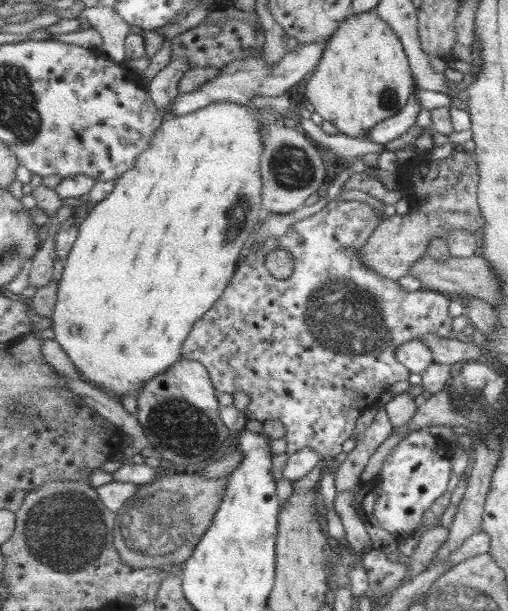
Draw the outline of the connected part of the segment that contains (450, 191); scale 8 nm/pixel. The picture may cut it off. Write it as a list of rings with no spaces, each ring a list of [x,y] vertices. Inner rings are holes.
[[[453,148],[451,153],[441,160],[432,160],[430,153],[417,153],[410,161],[399,164],[395,171],[397,174],[396,188],[405,193],[405,200],[409,204],[409,208],[405,214],[399,217],[384,217],[379,225],[376,226],[372,233],[368,236],[366,243],[356,252],[360,263],[372,272],[376,272],[378,277],[390,279],[394,281],[400,280],[400,277],[408,274],[408,270],[416,261],[422,258],[422,254],[426,252],[427,243],[433,237],[441,237],[446,240],[451,229],[463,229],[474,234],[475,237],[480,236],[480,231],[485,224],[484,218],[481,216],[477,204],[477,161],[471,150]]]

